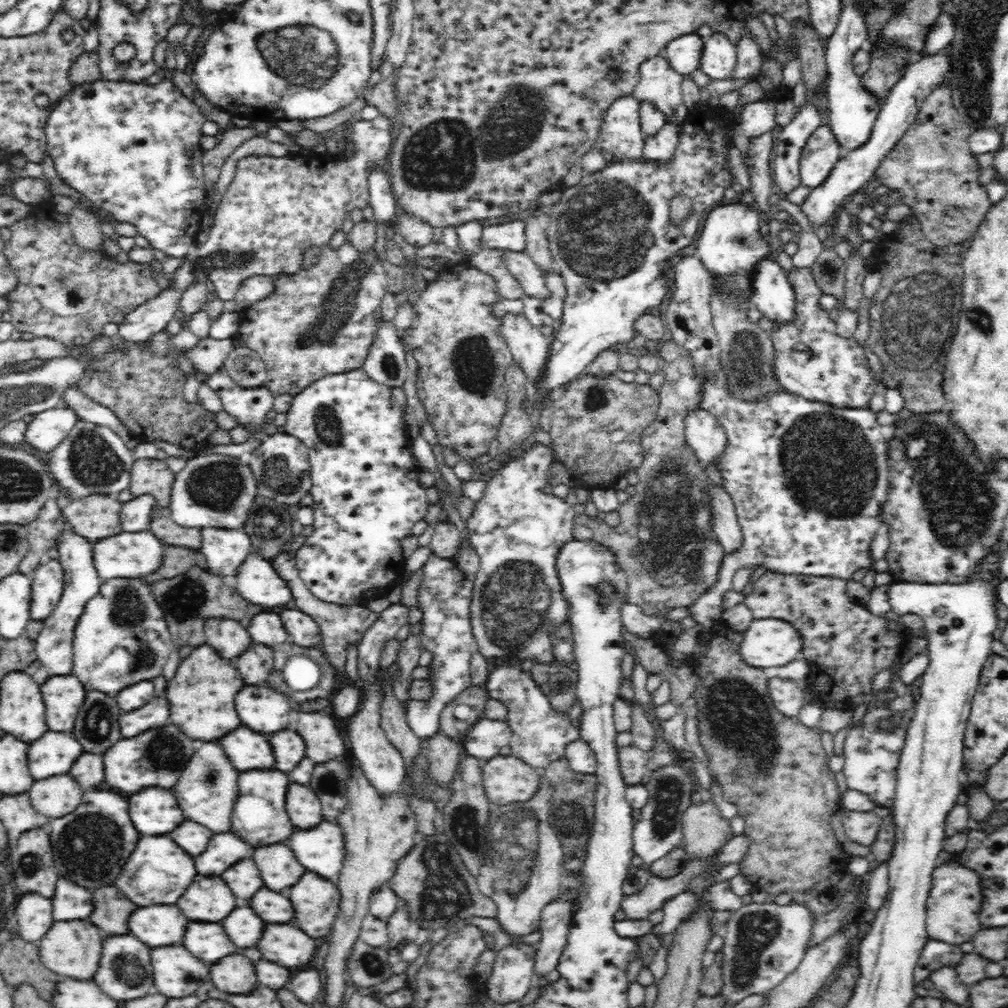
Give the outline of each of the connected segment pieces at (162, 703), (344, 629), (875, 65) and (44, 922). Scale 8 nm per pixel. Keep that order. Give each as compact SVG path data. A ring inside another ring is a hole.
M156 698L142 706L140 710L128 712L120 716L120 728L124 738L132 738L140 732L166 726L170 720L170 704L166 698Z
M283 552L275 557L276 570L280 570L278 574L284 574L284 580L288 582L288 586L292 591L292 603L296 604L296 608L308 614L322 630L323 645L321 647L323 653L328 658L328 661L342 674L342 678L348 682L346 676L346 654L348 654L348 646L358 644L362 641L365 633L374 625L378 620L379 614L370 611L368 607L362 605L356 606L340 606L333 605L332 603L323 603L319 598L316 598L310 589L305 585L305 582L299 577L298 569L296 568L295 558L291 554Z
M892 49L886 56L870 58L870 68L861 76L860 82L869 93L877 98L878 104L884 102L884 98L901 79L904 59L905 53L896 49Z
M26 894L20 898L16 908L16 918L20 926L20 934L26 942L38 941L50 930L52 918L52 902L40 894Z

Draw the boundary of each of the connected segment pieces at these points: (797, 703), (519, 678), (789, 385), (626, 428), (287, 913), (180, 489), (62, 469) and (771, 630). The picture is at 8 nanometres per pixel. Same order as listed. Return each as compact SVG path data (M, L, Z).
M773 677L769 680L769 694L773 705L783 715L796 717L805 705L801 682Z
M520 664L496 666L488 676L486 684L489 697L506 705L506 721L512 727L509 745L512 755L534 769L542 771L552 762L565 757L565 748L579 739L579 729L571 726L566 713L560 713L550 705L549 699L535 684L529 672L522 672Z
M795 267L787 276L796 293L796 318L788 324L778 324L774 321L773 331L769 333L774 341L774 375L778 379L778 384L788 393L804 397L806 400L825 402L836 409L868 408L872 395L880 389L880 382L874 379L874 374L868 367L863 346L856 343L854 338L838 336L835 321L828 317L830 310L824 310L818 304L823 292L816 284L810 268Z
M588 374L574 379L565 385L563 397L547 409L540 409L535 414L535 427L548 432L554 443L553 454L556 460L570 470L572 476L585 478L584 486L604 483L612 480L620 472L638 468L643 461L644 451L640 436L656 420L660 404L659 391L648 384L628 383L614 374L606 378L596 378Z
M260 890L256 898L252 898L250 906L266 920L266 922L276 922L276 924L286 924L294 920L294 908L288 898L284 898L278 892L272 890Z
M200 450L196 456L189 459L181 471L175 473L168 509L174 522L182 526L188 526L188 528L211 529L216 527L242 530L242 526L248 520L248 514L250 514L250 509L252 509L257 495L256 477L251 471L249 464L242 462L240 457L207 454Z
M80 420L50 454L50 474L71 496L116 496L130 486L131 468L136 457L120 435L108 426L98 426Z
M754 619L742 634L740 655L750 666L762 669L786 666L801 658L803 638L786 619Z

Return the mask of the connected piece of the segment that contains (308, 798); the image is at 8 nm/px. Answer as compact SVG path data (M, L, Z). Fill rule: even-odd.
M292 784L288 788L286 810L296 829L310 830L324 821L322 803L308 786Z

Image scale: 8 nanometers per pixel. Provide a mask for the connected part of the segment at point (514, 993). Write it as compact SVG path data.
M509 942L496 951L492 972L486 980L482 980L487 998L498 1004L522 1000L535 984L536 951L536 945Z

